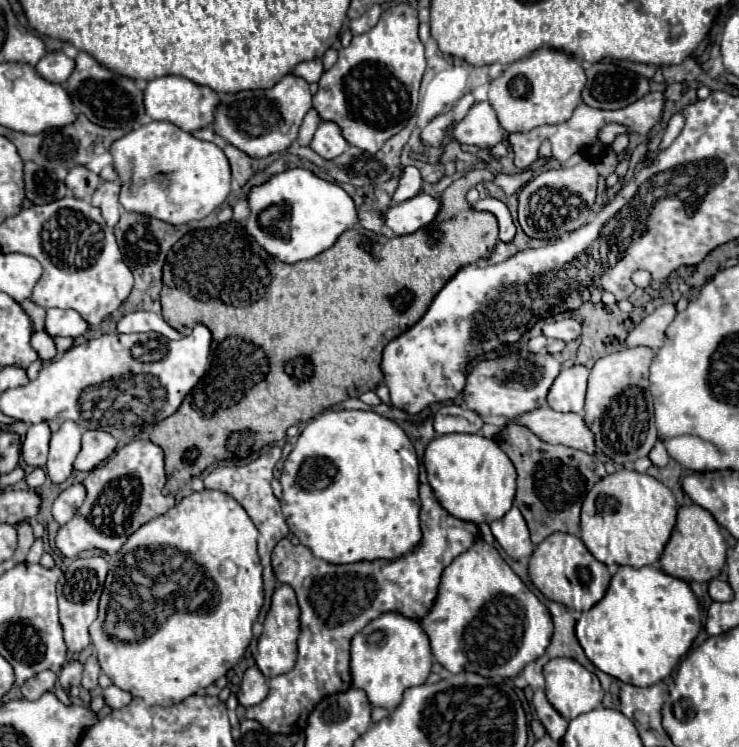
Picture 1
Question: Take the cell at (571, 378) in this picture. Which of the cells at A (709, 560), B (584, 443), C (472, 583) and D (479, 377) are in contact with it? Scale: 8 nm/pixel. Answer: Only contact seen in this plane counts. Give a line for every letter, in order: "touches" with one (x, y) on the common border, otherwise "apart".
A: apart
B: touches (562, 412)
C: apart
D: touches (552, 384)

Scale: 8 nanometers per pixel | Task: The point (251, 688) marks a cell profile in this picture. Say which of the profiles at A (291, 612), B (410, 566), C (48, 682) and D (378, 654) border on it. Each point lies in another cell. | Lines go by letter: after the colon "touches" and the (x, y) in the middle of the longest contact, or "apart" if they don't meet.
A: touches (261, 671)
B: touches (263, 699)
C: apart
D: apart

